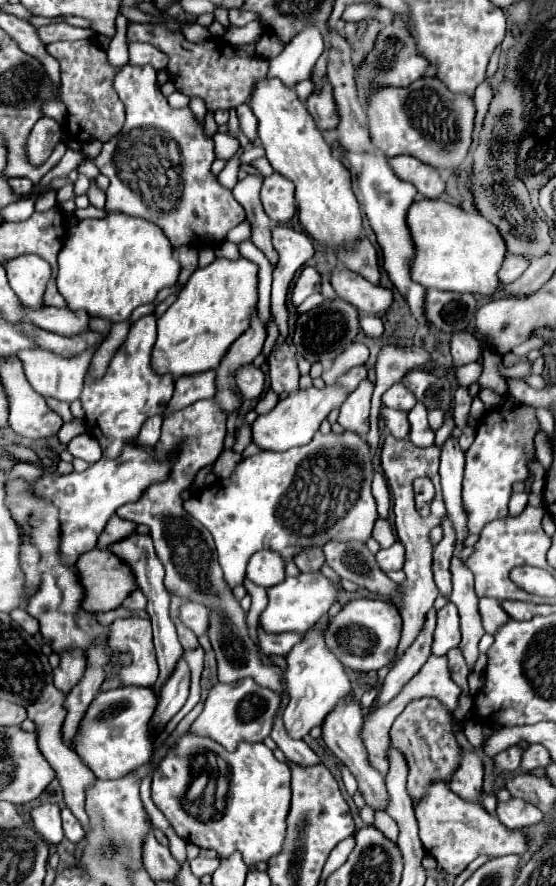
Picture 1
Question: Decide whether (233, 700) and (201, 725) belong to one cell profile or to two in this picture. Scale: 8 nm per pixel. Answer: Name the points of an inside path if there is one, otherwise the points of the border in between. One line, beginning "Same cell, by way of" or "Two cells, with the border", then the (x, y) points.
Same cell, by way of (218, 718)

